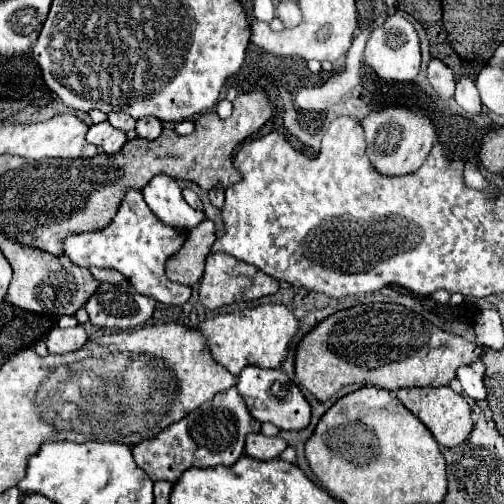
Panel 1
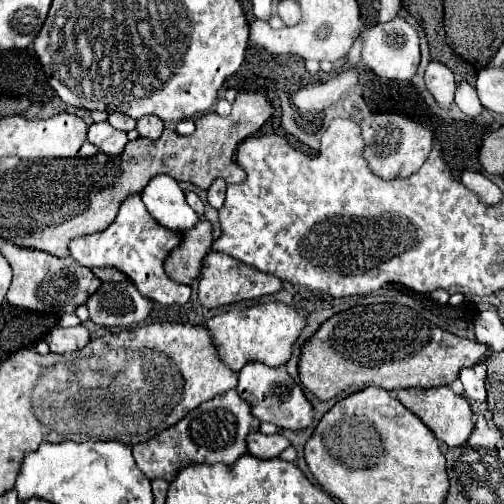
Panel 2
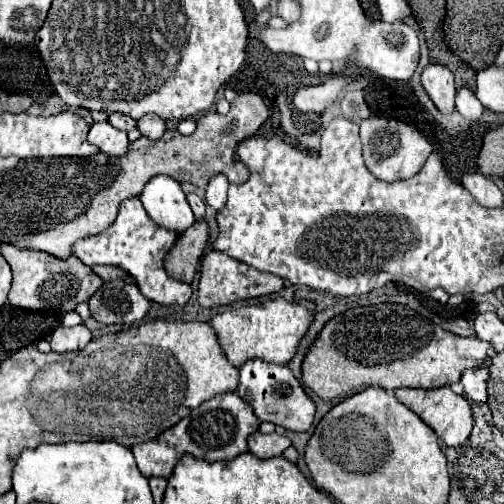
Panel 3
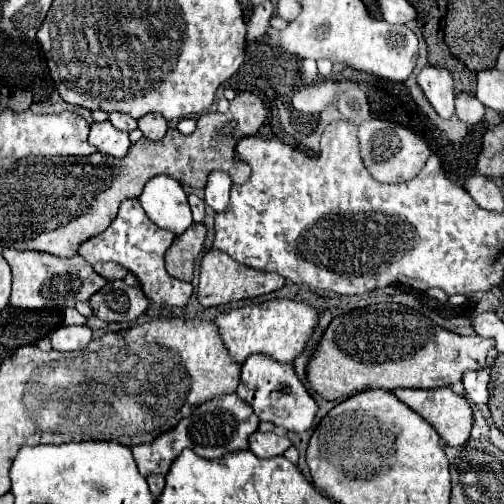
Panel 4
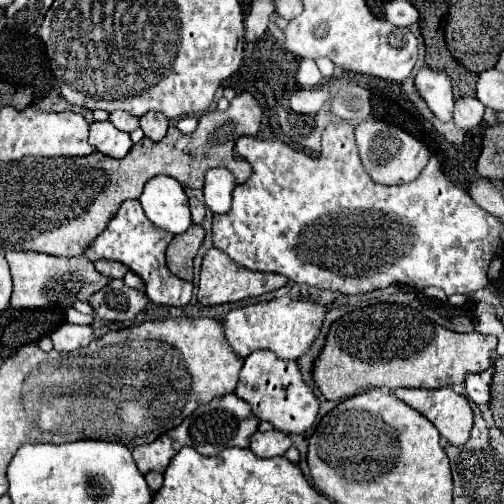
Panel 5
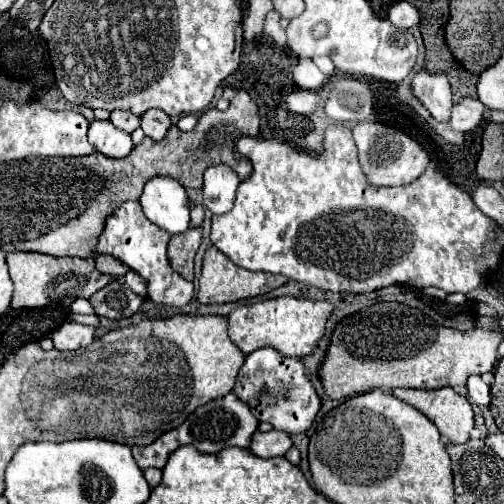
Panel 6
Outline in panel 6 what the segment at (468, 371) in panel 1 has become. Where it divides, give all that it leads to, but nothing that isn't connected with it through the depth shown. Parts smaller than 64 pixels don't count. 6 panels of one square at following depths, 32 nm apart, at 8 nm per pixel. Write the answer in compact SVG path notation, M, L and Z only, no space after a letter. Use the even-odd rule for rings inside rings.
M470 376L468 378L468 396L474 404L478 406L488 406L492 396L490 396L490 384L484 382L482 376Z

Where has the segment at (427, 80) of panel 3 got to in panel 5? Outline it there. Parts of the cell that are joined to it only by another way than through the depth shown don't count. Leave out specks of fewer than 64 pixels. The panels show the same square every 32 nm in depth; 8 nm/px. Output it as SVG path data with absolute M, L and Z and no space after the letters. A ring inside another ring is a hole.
M424 66L414 78L414 86L438 120L442 122L452 120L454 98L452 98L452 82L446 76L446 72L436 72Z

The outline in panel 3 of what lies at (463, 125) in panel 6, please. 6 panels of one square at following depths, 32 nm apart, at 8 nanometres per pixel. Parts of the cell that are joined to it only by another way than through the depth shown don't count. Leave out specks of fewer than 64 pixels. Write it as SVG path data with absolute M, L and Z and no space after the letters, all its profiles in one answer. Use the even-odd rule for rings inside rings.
M462 88L456 94L456 110L470 122L478 122L480 116L484 114L484 106L480 104L480 100L476 98L476 94L468 88Z

